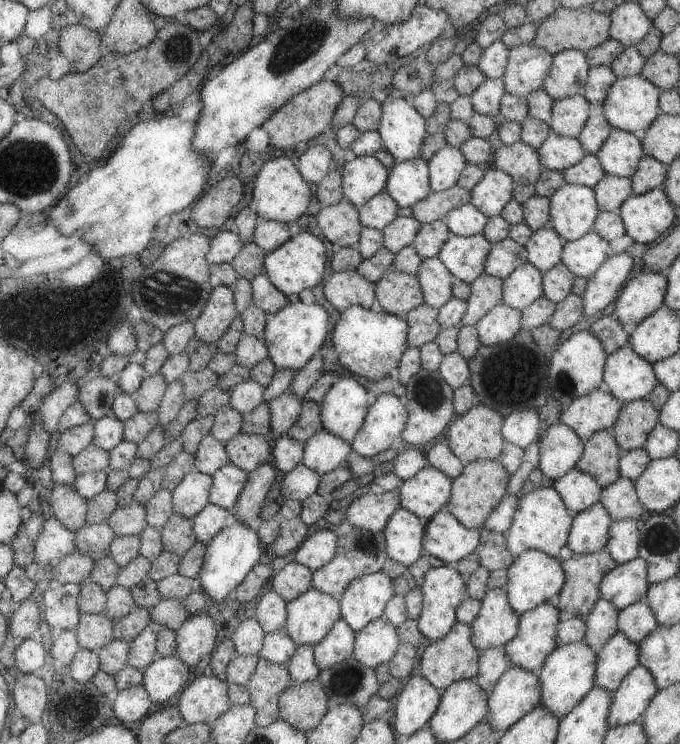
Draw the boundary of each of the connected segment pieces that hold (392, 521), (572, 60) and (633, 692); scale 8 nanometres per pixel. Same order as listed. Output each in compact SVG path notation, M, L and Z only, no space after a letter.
M400 507L389 516L382 529L387 559L410 566L421 556L424 521Z
M574 49L557 52L552 57L541 89L553 101L567 96L582 95L589 68L583 52Z
M638 665L621 680L610 696L611 706L605 720L608 728L639 721L647 704L657 692L649 672Z

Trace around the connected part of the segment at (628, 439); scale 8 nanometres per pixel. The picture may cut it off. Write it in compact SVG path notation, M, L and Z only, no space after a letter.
M636 399L622 404L613 426L606 431L621 453L642 448L649 432L658 424L658 411L649 400Z

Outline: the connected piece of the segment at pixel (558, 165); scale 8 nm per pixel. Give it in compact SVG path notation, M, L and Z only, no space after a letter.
M551 133L536 149L542 169L562 172L579 162L588 153L581 148L577 138L563 137Z

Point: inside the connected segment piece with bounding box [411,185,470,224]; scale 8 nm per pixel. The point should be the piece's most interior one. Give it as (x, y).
(434, 206)

